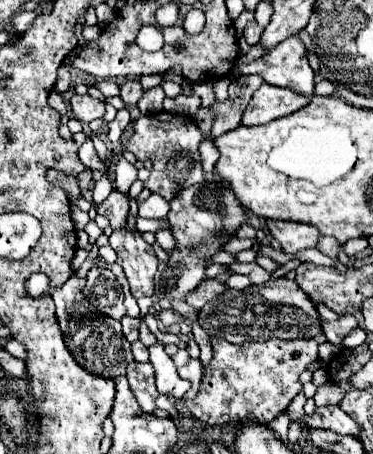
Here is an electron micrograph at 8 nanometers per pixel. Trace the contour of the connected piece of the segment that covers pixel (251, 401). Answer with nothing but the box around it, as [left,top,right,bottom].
[184,339,318,425]

